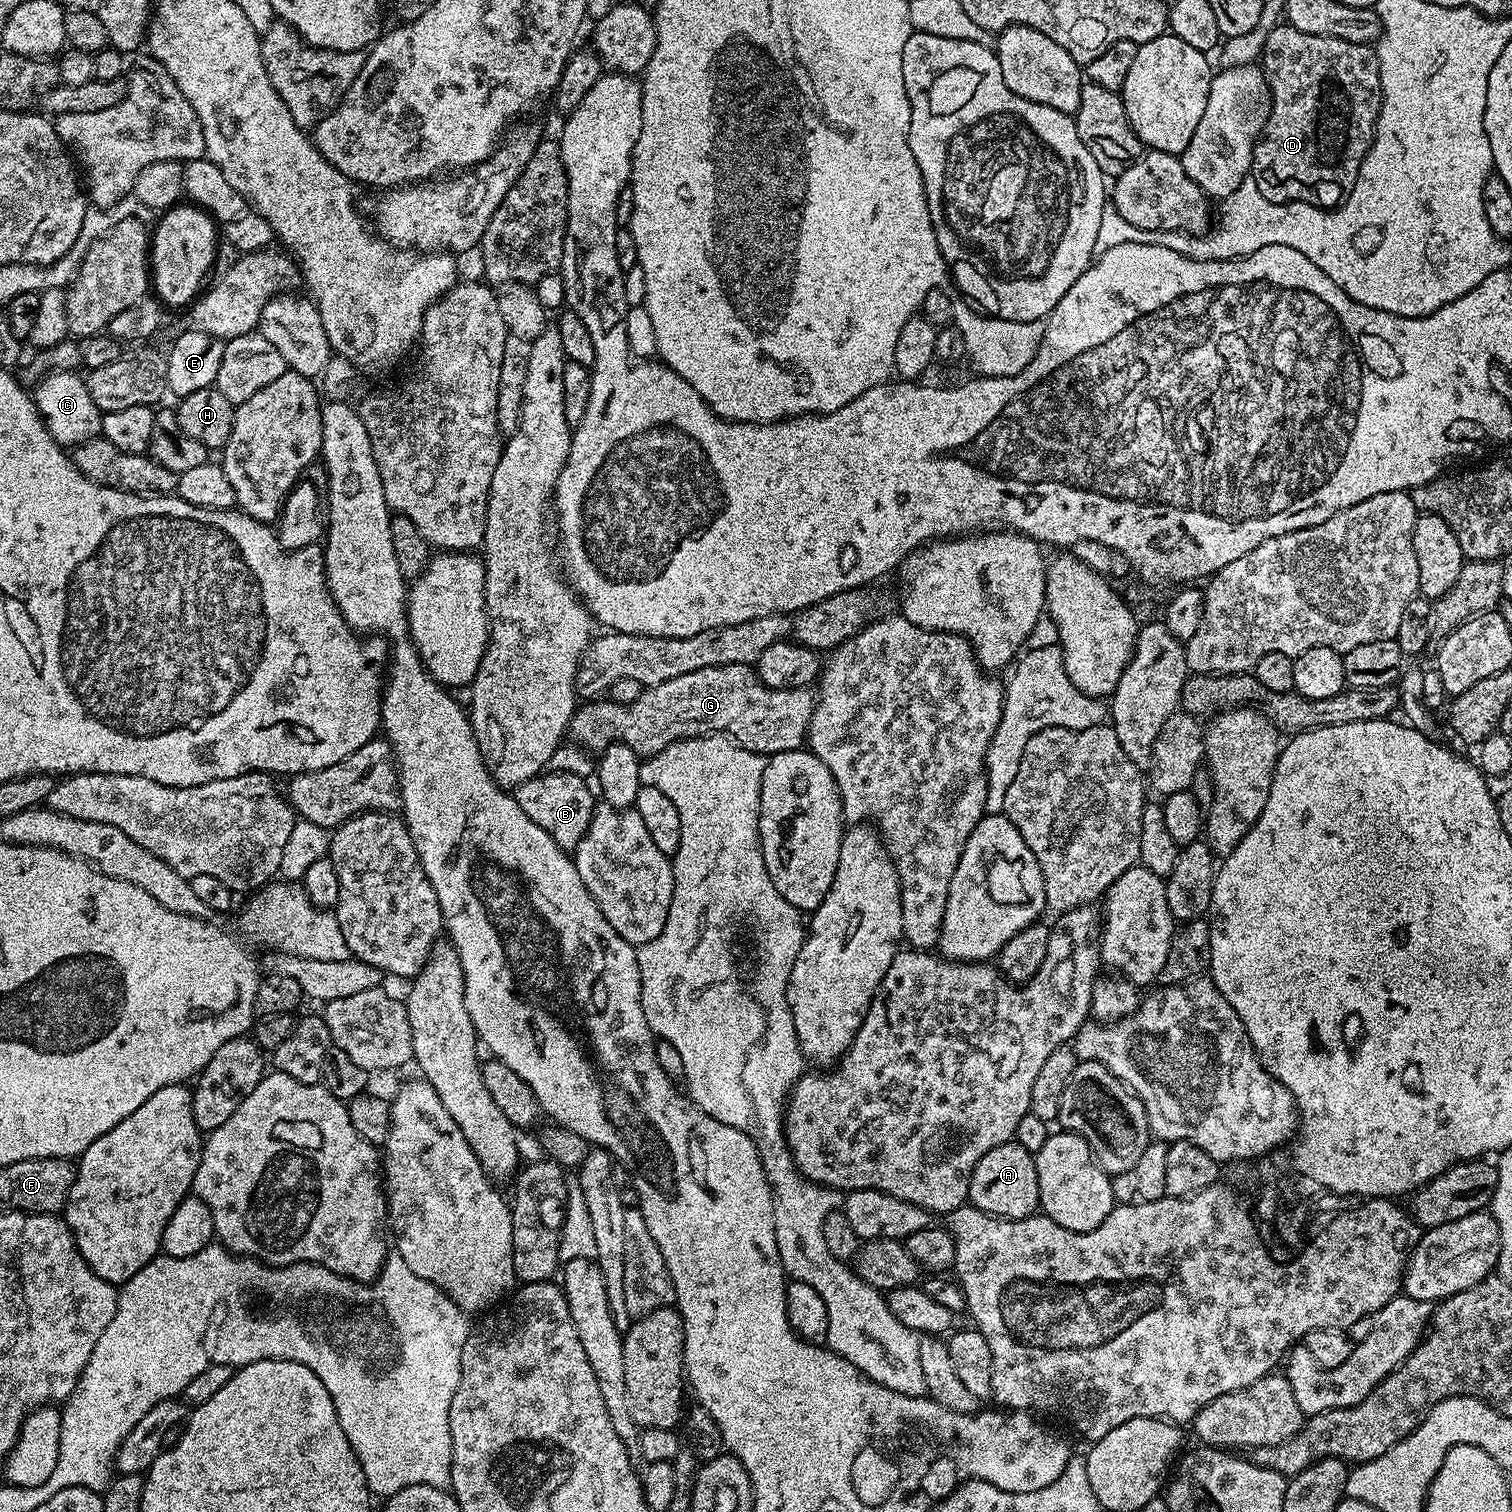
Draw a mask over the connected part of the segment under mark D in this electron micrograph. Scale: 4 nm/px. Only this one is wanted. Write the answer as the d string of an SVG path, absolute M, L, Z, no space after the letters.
M1280 22L1277 28L1269 27L1267 33L1262 71L1268 80L1268 89L1272 91L1272 109L1264 134L1254 146L1251 179L1256 181L1264 197L1275 204L1299 202L1331 210L1347 197L1372 147L1382 102L1382 78L1376 49L1372 44L1302 34L1302 30L1286 22Z

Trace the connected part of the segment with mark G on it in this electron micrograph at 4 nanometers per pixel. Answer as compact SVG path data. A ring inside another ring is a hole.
M727 664L706 666L706 670L645 687L633 704L616 704L607 698L581 703L568 723L568 731L575 743L593 754L611 744L624 743L639 757L647 758L675 740L727 734L757 757L767 758L805 747L815 709L816 696L811 687L771 688L761 682L753 665Z

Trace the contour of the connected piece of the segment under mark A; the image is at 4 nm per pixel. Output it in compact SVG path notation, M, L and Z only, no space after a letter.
M1015 1142L994 1146L990 1154L982 1154L970 1178L968 1200L971 1207L989 1212L1001 1220L1021 1220L1033 1215L1040 1208L1035 1155Z

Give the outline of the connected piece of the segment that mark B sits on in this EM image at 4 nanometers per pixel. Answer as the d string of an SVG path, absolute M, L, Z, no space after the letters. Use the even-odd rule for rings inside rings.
M545 771L519 785L514 790L518 806L530 820L541 826L564 851L573 851L589 828L590 818L596 805L596 794L587 785L587 779L574 774Z

